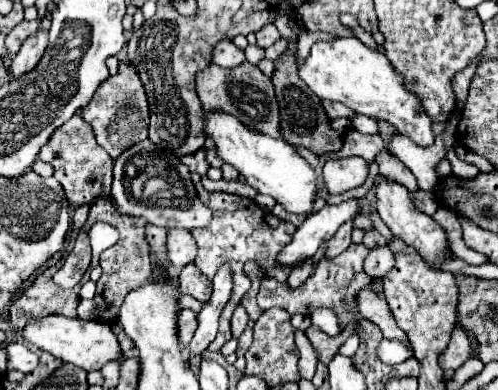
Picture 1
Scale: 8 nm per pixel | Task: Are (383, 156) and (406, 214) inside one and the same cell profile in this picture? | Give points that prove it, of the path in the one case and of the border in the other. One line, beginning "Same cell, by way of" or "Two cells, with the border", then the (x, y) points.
Two cells, with the border (379, 176), (386, 176), (392, 179), (396, 179), (397, 182), (404, 184), (410, 191)

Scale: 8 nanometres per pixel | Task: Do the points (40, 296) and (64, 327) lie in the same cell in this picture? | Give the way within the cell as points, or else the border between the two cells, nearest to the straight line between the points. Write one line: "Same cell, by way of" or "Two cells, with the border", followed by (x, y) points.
Two cells, with the border (20, 332), (25, 329), (25, 326), (31, 320), (41, 319), (52, 313), (59, 313), (69, 318), (78, 317)

